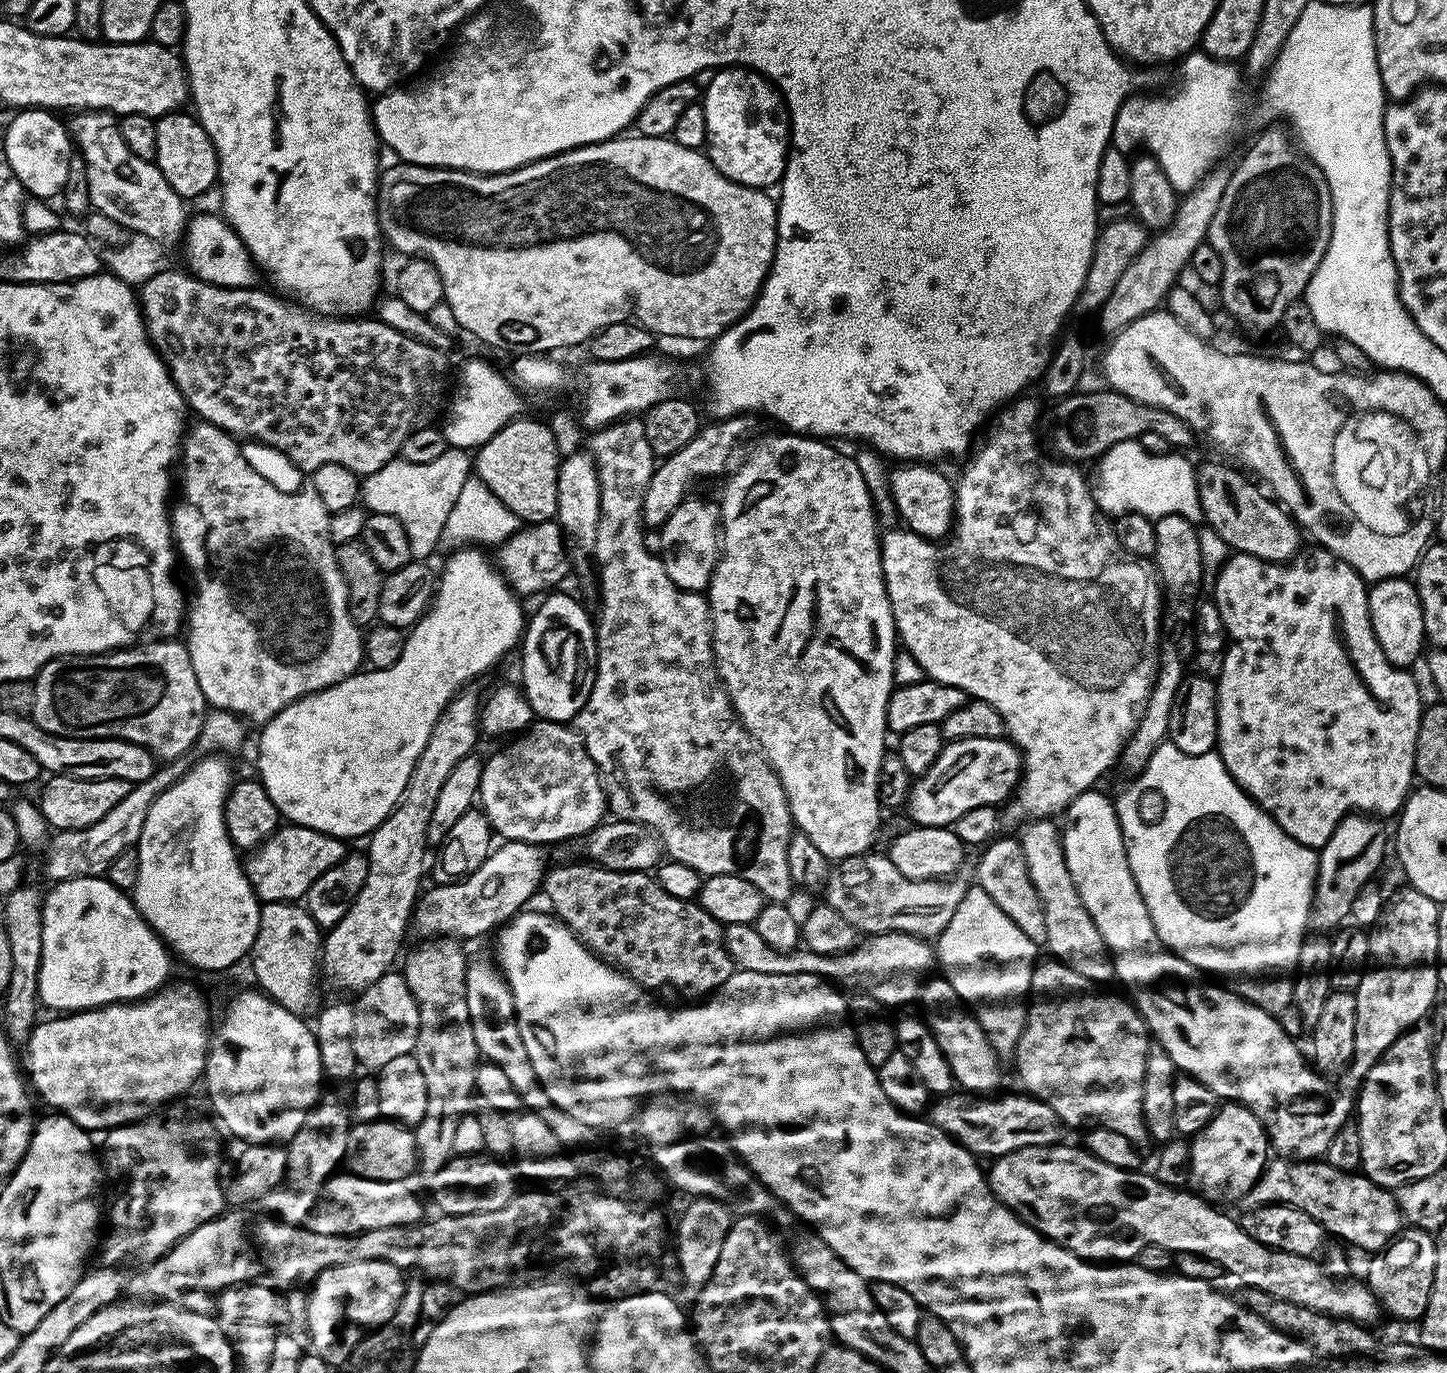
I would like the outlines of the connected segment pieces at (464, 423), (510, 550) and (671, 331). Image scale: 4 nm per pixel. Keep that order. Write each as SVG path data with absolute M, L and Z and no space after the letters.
M468 360L460 368L460 377L455 377L450 399L446 404L446 415L443 417L442 431L446 442L454 448L479 450L502 426L517 419L526 403L519 388L504 376L492 364L484 360Z
M547 520L541 524L529 524L517 528L514 535L501 541L495 552L496 567L508 581L508 587L520 598L536 595L539 597L563 585L560 583L570 576L570 557L566 547L566 537L560 531L560 525L556 520Z
M621 134L621 135L619 135L619 136L614 136L614 137L612 137L612 139L610 139L610 140L603 140L603 141L602 141L602 142L598 142L598 143L597 143L597 144L587 144L587 145L586 145L586 146L582 146L582 147L581 147L581 148L571 148L571 149L570 149L570 150L566 150L566 151L565 151L565 152L560 152L560 153L558 153L558 155L556 155L556 156L546 156L546 157L544 157L544 158L542 158L542 159L541 159L541 160L535 160L535 161L534 161L534 162L530 162L530 163L529 163L529 164L527 164L527 165L526 165L526 166L522 166L522 167L521 167L521 168L515 168L515 169L514 169L514 170L510 170L510 171L509 171L509 172L489 172L489 173L487 173L487 174L485 174L485 173L482 173L482 172L463 172L463 171L462 171L462 170L458 170L458 169L457 169L457 168L428 168L428 167L426 167L426 165L425 165L425 164L405 164L405 163L403 163L403 162L396 162L396 165L394 165L394 166L393 166L393 168L388 168L388 167L385 167L385 168L384 168L384 169L383 169L383 171L381 171L381 173L380 173L380 175L379 175L379 177L378 177L378 195L377 195L377 198L376 198L376 217L377 217L377 218L378 218L378 222L379 222L379 223L380 223L380 234L381 234L381 237L383 237L383 239L384 239L384 240L385 240L385 241L386 241L386 244L387 244L387 247L388 247L388 248L389 248L389 249L391 249L391 251L392 251L392 248L393 248L393 250L394 250L394 251L396 251L396 252L401 252L401 254L402 254L402 255L403 255L403 256L402 256L402 257L404 257L404 258L411 258L411 257L424 257L424 258L425 258L425 259L427 259L427 260L431 260L431 262L432 262L432 264L433 264L433 266L435 266L435 267L436 267L436 268L437 268L437 272L438 272L438 274L440 274L440 275L441 275L441 278L442 278L442 286L443 286L443 287L444 287L444 300L445 300L445 301L447 301L447 304L448 304L448 305L449 305L449 306L450 306L450 310L452 310L452 311L453 311L453 312L454 312L454 318L456 318L456 319L457 319L457 322L458 322L458 324L459 324L459 327L460 327L460 328L461 328L461 329L463 329L463 331L464 331L464 332L465 332L465 330L466 330L466 331L468 331L468 332L469 332L469 334L470 334L470 335L472 335L472 336L477 336L477 338L478 338L478 339L480 339L480 340L481 340L481 342L482 342L482 343L484 343L484 344L489 344L489 346L490 346L490 347L492 347L492 348L508 348L508 347L512 347L512 348L520 348L520 349L516 349L516 350L523 350L523 351L524 351L524 352L525 352L525 353L528 353L528 354L552 354L552 353L555 353L555 351L554 351L554 350L555 350L555 348L572 348L572 347L574 347L574 346L575 346L575 344L580 344L580 343L582 343L582 345L583 345L583 344L584 344L584 343L585 343L585 342L588 342L588 341L590 341L590 340L591 340L591 338L592 338L592 337L593 337L593 336L594 336L594 335L595 335L595 334L596 334L596 333L598 333L598 332L600 332L600 331L601 331L601 330L602 330L602 329L603 329L603 328L604 328L604 327L608 327L608 326L610 326L610 325L611 325L611 324L612 324L612 323L622 323L622 322L624 322L624 321L627 321L627 320L628 320L628 319L629 319L629 317L631 317L631 316L633 316L633 317L634 317L634 320L635 320L635 323L637 323L637 324L639 324L639 325L640 325L640 326L642 326L642 327L644 327L644 328L646 328L646 329L648 329L648 331L650 331L650 332L651 332L651 333L653 333L653 334L659 334L659 332L661 332L661 334L662 334L662 335L664 335L664 336L685 336L685 338L686 338L686 339L688 339L688 340L705 340L705 342L711 342L711 341L713 341L713 340L715 340L715 339L716 339L716 337L718 337L718 336L720 336L720 335L721 335L721 334L722 334L722 333L723 333L723 332L724 332L724 331L725 331L725 330L726 330L726 329L728 329L728 328L729 328L729 326L731 326L731 324L733 324L733 323L734 323L734 322L738 322L738 321L739 321L739 320L741 320L741 318L742 318L742 317L744 317L744 315L746 315L746 314L747 314L747 313L748 313L748 312L749 312L749 310L750 310L750 309L751 309L751 308L752 308L752 304L753 304L753 302L755 302L755 300L756 300L756 295L758 295L758 293L760 293L760 287L762 287L762 285L763 285L763 284L764 284L764 280L765 280L765 278L767 278L767 276L768 276L768 271L769 271L769 270L770 270L770 266L771 266L771 265L772 265L772 259L773 259L773 258L774 258L774 250L775 250L775 249L776 249L776 209L777 209L777 207L778 207L778 204L777 204L777 201L776 201L776 200L775 200L775 199L773 199L773 197L772 197L772 200L771 200L771 198L770 198L770 197L768 197L768 195L769 195L769 193L768 193L768 192L767 192L767 191L765 191L765 189L762 189L762 188L751 188L751 187L750 187L750 186L746 186L746 185L745 185L745 184L739 184L739 183L738 183L738 182L734 182L734 181L733 181L733 180L731 180L731 179L730 179L730 178L726 178L726 177L725 177L725 176L723 176L723 175L722 175L722 173L720 173L720 171L719 171L719 170L718 170L718 169L717 169L717 168L715 168L715 167L714 167L714 166L713 166L713 165L712 165L712 162L711 162L711 160L709 160L709 159L708 159L708 157L707 157L707 155L705 155L705 153L704 153L704 152L703 152L703 151L700 151L700 150L697 150L697 149L695 149L695 148L687 148L687 147L686 147L686 146L678 146L678 142L677 142L677 141L676 141L676 140L673 140L673 139L671 139L671 138L669 138L669 137L666 137L666 136L663 136L663 137L662 137L662 138L650 138L650 137L649 137L649 136L642 136L642 135L639 135L639 134L631 134L631 135L632 135L632 136L628 136L628 135L629 135L629 134Z

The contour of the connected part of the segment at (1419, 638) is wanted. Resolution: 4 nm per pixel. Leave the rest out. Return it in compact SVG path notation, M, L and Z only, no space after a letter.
M1403 576L1375 581L1368 588L1368 609L1374 638L1378 638L1378 646L1382 646L1382 654L1386 654L1393 668L1411 669L1412 663L1419 658L1420 651L1422 656L1426 648L1422 606L1415 583Z

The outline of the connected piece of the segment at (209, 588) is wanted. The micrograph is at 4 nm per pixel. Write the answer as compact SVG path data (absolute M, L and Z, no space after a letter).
M196 422L196 425L187 429L186 435L182 441L182 464L184 460L184 469L179 469L178 480L184 483L184 493L180 496L180 501L173 503L170 508L170 523L172 525L172 538L174 541L175 551L178 553L179 559L182 564L188 567L188 572L192 575L192 592L190 596L190 603L186 608L186 632L188 628L188 640L186 639L186 647L190 654L190 666L194 666L194 678L198 678L198 686L202 686L202 694L204 695L205 705L211 706L213 709L222 712L232 712L238 717L243 718L249 725L256 724L255 726L263 726L268 723L270 718L274 718L286 706L290 706L298 698L314 694L323 688L334 686L338 682L342 682L347 676L353 676L358 671L361 671L362 661L364 660L364 642L362 639L361 629L352 621L352 614L348 610L348 584L344 580L344 572L338 566L336 561L336 550L330 538L330 522L328 521L329 512L326 506L322 506L322 498L318 498L318 494L311 486L304 486L297 492L283 492L276 484L271 484L250 461L244 457L244 452L239 448L237 437L231 436L229 432L224 432L218 426L213 424L206 424L203 422Z

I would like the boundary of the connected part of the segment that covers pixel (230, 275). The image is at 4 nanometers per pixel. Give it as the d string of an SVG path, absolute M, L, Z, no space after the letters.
M200 212L193 220L191 217L186 224L187 236L188 265L186 268L191 275L223 288L257 287L258 265L223 215L216 213L215 216L212 212Z

